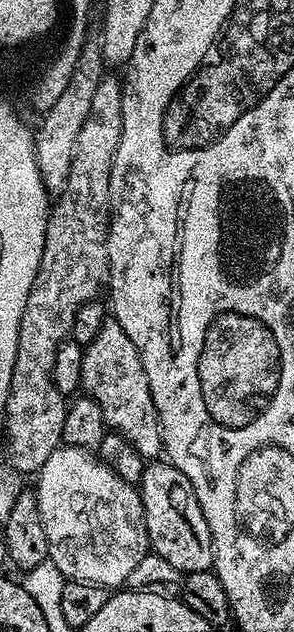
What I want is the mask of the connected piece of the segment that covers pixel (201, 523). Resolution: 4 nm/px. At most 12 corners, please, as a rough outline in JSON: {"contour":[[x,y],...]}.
{"contour":[[151,460],[137,489],[150,549],[184,575],[212,569],[190,480]]}

